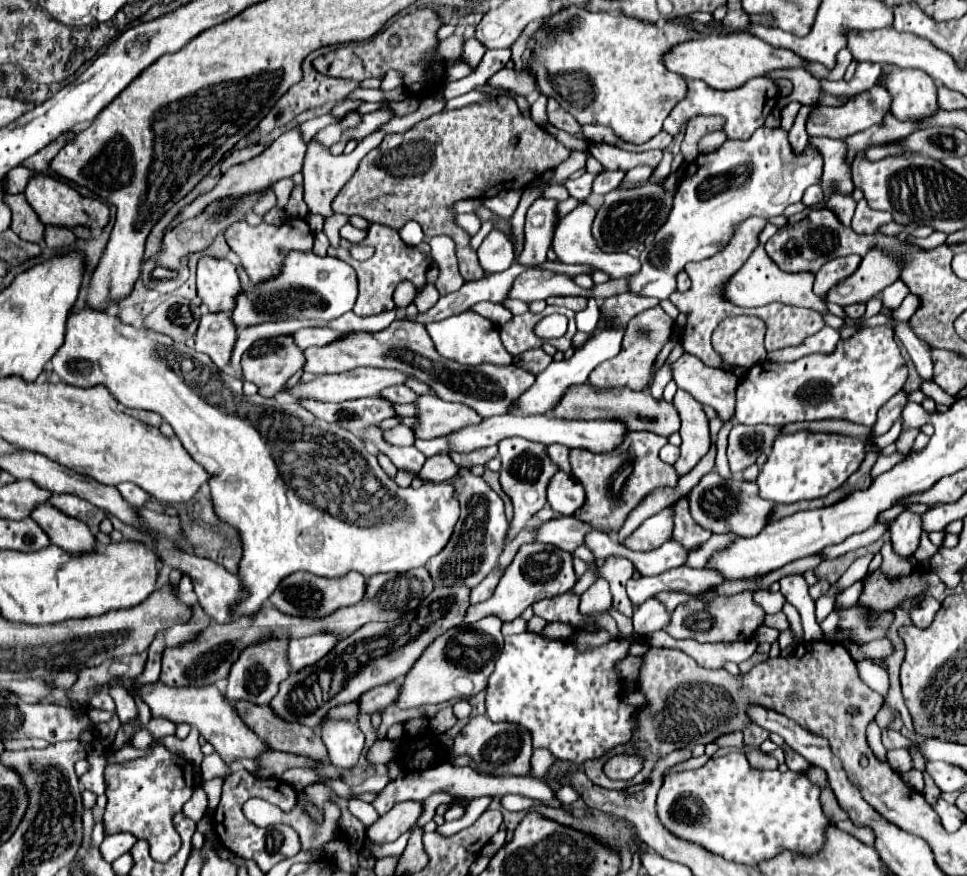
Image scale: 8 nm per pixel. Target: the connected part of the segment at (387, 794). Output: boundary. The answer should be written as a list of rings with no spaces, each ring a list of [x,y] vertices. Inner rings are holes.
[[[534,749],[534,755],[532,755],[532,771],[534,773],[528,779],[526,777],[488,777],[488,775],[480,775],[480,773],[472,771],[470,767],[458,767],[456,769],[450,763],[434,765],[434,769],[426,769],[426,773],[402,771],[396,781],[388,783],[382,791],[378,791],[378,795],[372,801],[372,805],[374,805],[374,809],[380,815],[384,815],[384,813],[388,813],[394,807],[394,803],[407,800],[424,801],[431,794],[441,791],[450,795],[462,795],[462,797],[468,797],[468,799],[476,799],[476,797],[482,797],[482,795],[496,797],[496,795],[516,793],[516,795],[540,801],[544,805],[550,805],[550,807],[562,807],[562,803],[556,799],[554,791],[540,781],[540,777],[546,775],[546,769],[550,767],[550,761],[554,761],[554,757],[552,757],[552,753],[548,749]]]

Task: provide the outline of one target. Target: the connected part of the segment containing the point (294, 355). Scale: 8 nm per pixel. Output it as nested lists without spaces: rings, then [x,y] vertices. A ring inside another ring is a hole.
[[[286,335],[256,341],[242,355],[244,379],[254,383],[262,397],[274,397],[276,391],[302,369],[304,361],[302,351]]]

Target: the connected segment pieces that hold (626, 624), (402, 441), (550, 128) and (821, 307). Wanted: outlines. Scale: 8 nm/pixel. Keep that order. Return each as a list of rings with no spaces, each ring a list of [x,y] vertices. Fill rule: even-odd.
[[[612,607],[608,613],[614,617],[614,621],[616,621],[616,625],[618,625],[618,631],[622,633],[622,637],[628,637],[628,635],[632,635],[630,617],[624,617],[624,615],[622,615],[622,613],[618,613],[614,607]]]
[[[400,423],[394,429],[384,431],[384,441],[390,445],[396,445],[396,447],[408,447],[408,445],[414,445],[414,433],[410,427]]]
[[[550,123],[546,125],[546,130],[554,135],[558,141],[560,141],[565,147],[570,149],[570,151],[585,151],[588,150],[589,142],[582,141],[572,137],[572,135],[566,133],[563,130],[557,129]]]
[[[756,247],[756,251],[750,255],[750,259],[742,265],[742,269],[726,283],[726,297],[740,307],[758,307],[758,305],[768,305],[772,301],[788,303],[788,305],[802,305],[818,311],[820,315],[828,313],[828,307],[824,301],[814,295],[812,291],[814,283],[814,273],[786,273],[770,261],[766,251],[762,247]]]

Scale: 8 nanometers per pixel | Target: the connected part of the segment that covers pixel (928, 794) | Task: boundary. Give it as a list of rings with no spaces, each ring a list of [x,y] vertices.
[[[924,773],[924,781],[926,781],[926,785],[924,785],[922,795],[924,795],[926,803],[928,803],[930,807],[934,807],[934,803],[936,803],[936,801],[938,801],[938,797],[940,797],[940,789],[938,789],[938,787],[936,787],[936,783],[928,777],[928,773]]]

